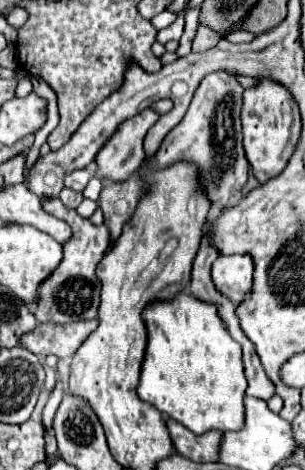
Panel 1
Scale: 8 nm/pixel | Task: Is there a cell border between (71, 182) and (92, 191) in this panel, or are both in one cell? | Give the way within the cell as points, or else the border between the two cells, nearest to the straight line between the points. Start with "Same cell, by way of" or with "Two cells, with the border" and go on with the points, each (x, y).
Two cells, with the border (82, 193), (85, 187), (87, 186), (88, 182), (95, 176)

